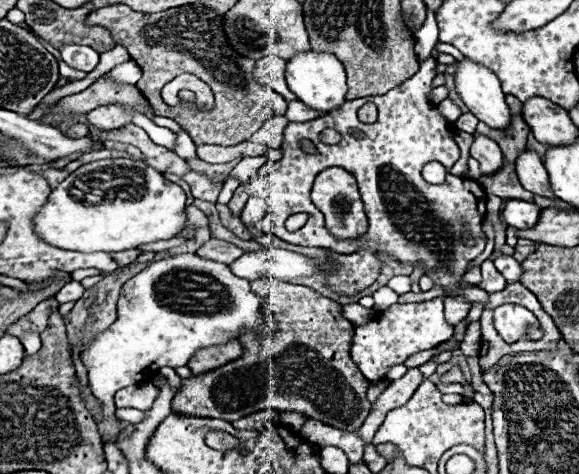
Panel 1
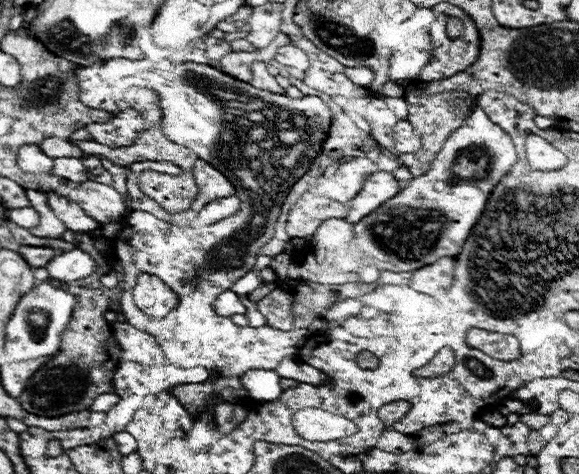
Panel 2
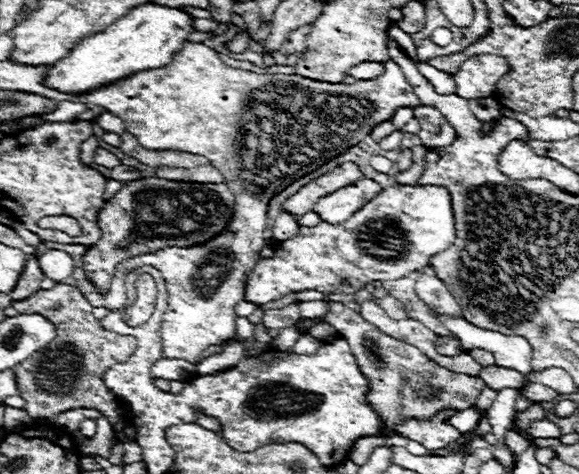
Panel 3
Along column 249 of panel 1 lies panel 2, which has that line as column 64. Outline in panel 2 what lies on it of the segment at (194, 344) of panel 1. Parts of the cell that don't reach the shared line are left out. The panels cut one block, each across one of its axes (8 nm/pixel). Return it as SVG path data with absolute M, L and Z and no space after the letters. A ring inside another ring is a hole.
M42 282L38 286L34 286L30 292L26 292L20 302L18 308L14 312L14 316L18 316L20 310L20 320L14 320L8 324L8 340L6 340L6 350L8 356L12 356L14 360L32 360L32 358L40 358L40 356L50 356L54 352L60 350L60 336L66 328L66 324L70 322L72 310L76 304L76 296L68 292L66 284L62 286L52 286L50 282Z

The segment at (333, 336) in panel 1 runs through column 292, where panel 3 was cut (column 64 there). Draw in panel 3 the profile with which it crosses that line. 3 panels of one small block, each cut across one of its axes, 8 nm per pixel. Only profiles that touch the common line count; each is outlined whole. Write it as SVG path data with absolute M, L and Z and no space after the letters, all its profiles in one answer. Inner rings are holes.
M56 284L50 290L40 289L30 298L12 304L20 314L38 312L48 318L56 326L56 338L44 350L34 352L30 360L22 360L20 366L14 368L16 382L20 388L20 396L24 398L24 410L38 424L54 424L56 414L72 410L72 408L92 408L100 410L106 418L114 418L120 414L118 400L110 396L110 390L102 384L102 372L118 362L126 362L136 352L134 336L120 336L102 328L102 324L92 316L88 300L80 294L78 288L68 284ZM104 364L104 366L100 366ZM58 376L58 378L56 378ZM102 398L102 400L100 400ZM96 402L96 404L94 404ZM102 402L102 404L98 404Z

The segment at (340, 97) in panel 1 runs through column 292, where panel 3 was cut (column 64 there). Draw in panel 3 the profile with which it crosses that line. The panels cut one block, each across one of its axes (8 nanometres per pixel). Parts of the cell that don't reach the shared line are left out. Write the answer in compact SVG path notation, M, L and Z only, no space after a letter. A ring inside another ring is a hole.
M158 4L136 6L126 16L110 24L106 30L96 32L86 40L80 40L74 52L54 62L52 68L48 68L44 86L68 94L84 94L130 74L162 68L164 64L170 64L174 52L182 48L190 32L194 32L192 18L180 8L168 8Z

